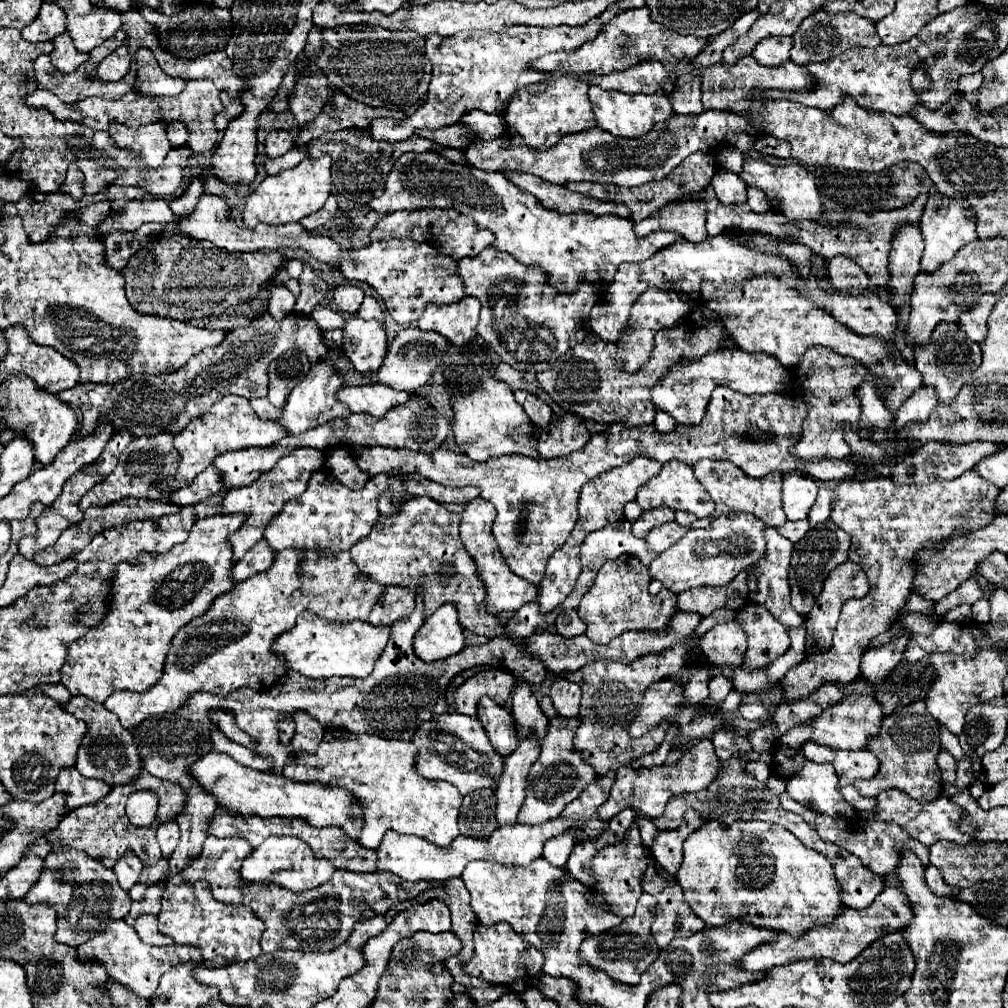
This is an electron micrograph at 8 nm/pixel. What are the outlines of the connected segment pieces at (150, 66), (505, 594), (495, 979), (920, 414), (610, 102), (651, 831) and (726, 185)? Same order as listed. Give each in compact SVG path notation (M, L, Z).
M141 47L136 53L137 81L135 91L143 95L179 95L185 89L185 79L169 77L161 71L151 50Z
M475 499L471 503L465 505L463 513L461 513L461 541L465 543L465 549L469 551L469 555L473 557L479 577L485 581L487 587L487 597L485 597L485 605L487 611L497 615L497 613L505 613L505 611L519 611L523 605L527 603L537 603L539 593L537 593L537 585L529 583L527 579L517 577L505 563L493 535L491 535L491 525L495 519L495 507L485 501L485 499Z
M497 923L493 927L477 925L473 931L475 953L469 963L465 963L465 973L481 977L489 983L513 983L521 977L535 977L543 967L543 955L529 943L525 943L507 923Z
M921 385L921 387L903 403L903 407L895 413L895 429L899 431L899 429L905 427L905 423L909 423L909 421L925 421L937 403L939 403L939 401L937 401L937 395L935 395L933 387Z
M591 85L589 87L589 99L597 117L597 125L605 131L609 131L611 135L617 137L639 137L643 133L649 133L649 129L653 125L657 125L659 121L669 119L669 115L673 115L673 107L669 103L669 99L665 95L627 95L621 91L605 91L599 85Z
M639 813L639 819L641 819L641 823L639 823L639 831L641 831L641 839L643 839L643 843L653 843L653 839L655 839L655 835L657 835L657 829L655 829L655 825L653 825L653 821L647 817L647 815L643 815L643 813Z
M717 169L711 185L717 193L717 199L723 205L737 205L737 203L747 201L747 185L735 173L729 173L725 169Z

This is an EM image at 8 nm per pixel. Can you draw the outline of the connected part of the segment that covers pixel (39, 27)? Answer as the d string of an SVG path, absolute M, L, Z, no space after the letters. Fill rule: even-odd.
M43 3L37 19L21 31L25 41L53 41L65 31L65 13L55 3Z

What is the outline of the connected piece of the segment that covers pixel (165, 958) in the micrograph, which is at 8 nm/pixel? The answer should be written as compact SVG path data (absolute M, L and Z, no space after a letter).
M111 921L107 925L107 929L99 935L95 935L93 939L89 939L87 943L79 945L77 955L81 961L89 961L93 957L99 959L101 965L105 965L109 977L125 987L129 987L131 991L135 991L139 997L151 999L155 989L159 987L159 979L161 975L177 963L185 963L185 961L201 961L201 953L197 951L197 947L181 947L181 945L169 945L169 947L153 947L153 945L145 945L135 929L131 925L127 925L125 921Z

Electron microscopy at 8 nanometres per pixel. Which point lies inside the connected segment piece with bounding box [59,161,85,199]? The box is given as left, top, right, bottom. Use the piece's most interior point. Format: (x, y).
(73, 185)

